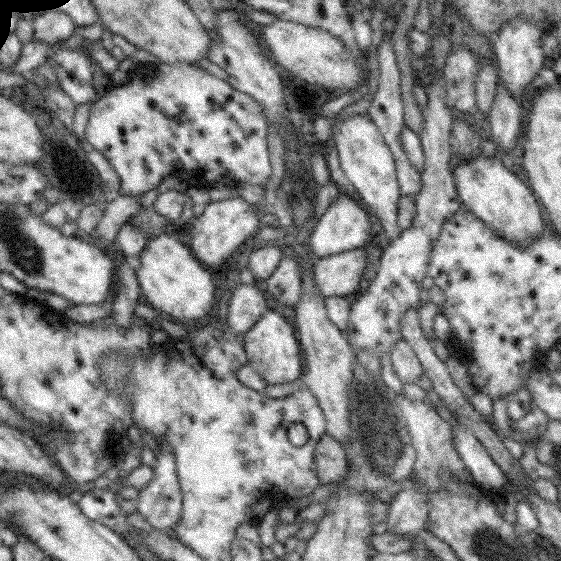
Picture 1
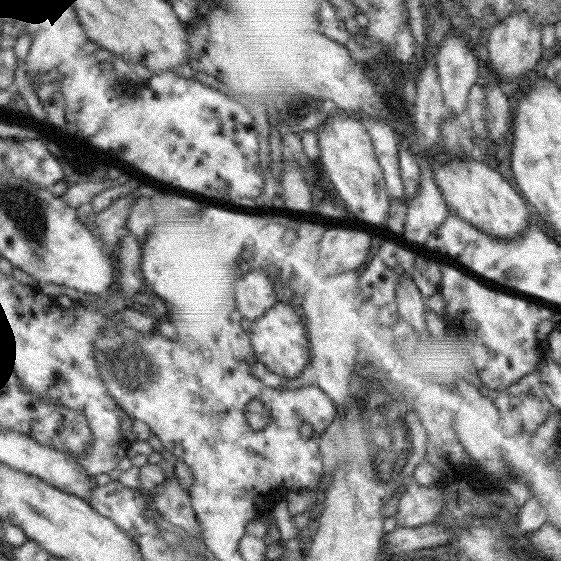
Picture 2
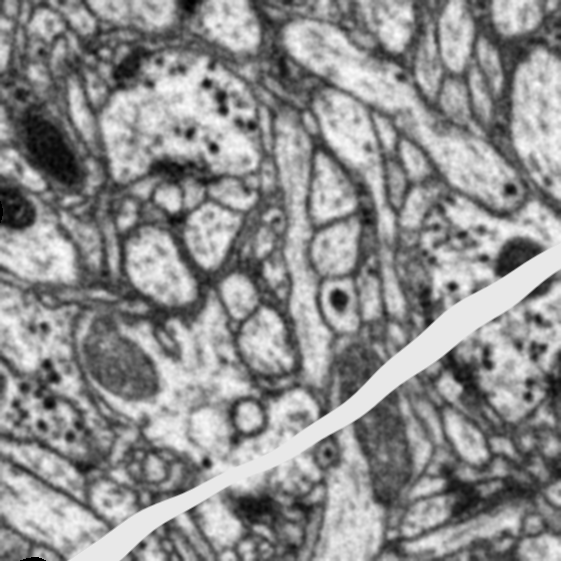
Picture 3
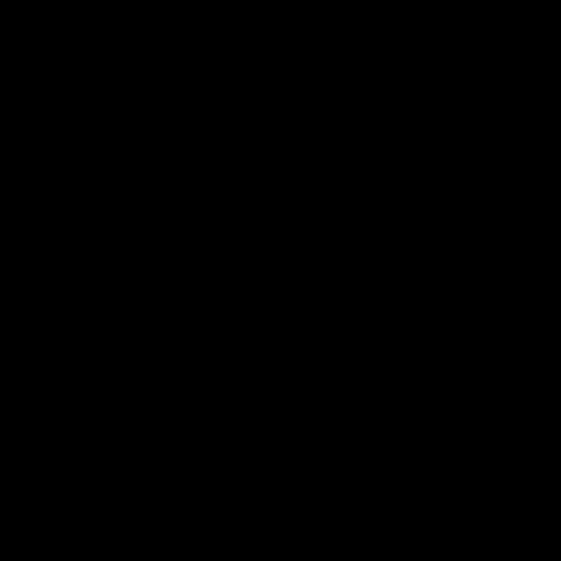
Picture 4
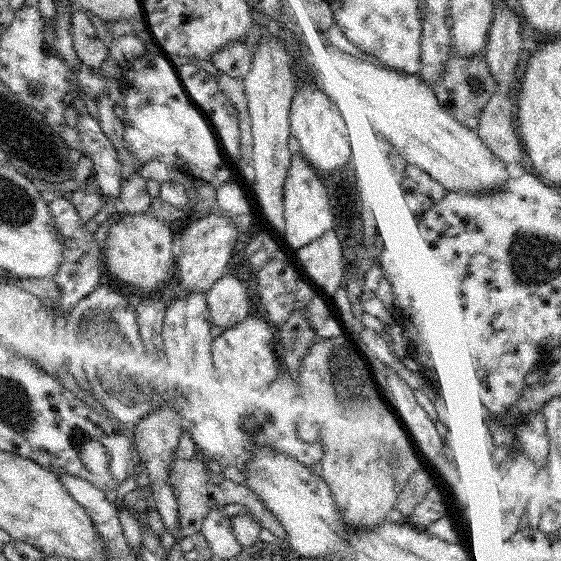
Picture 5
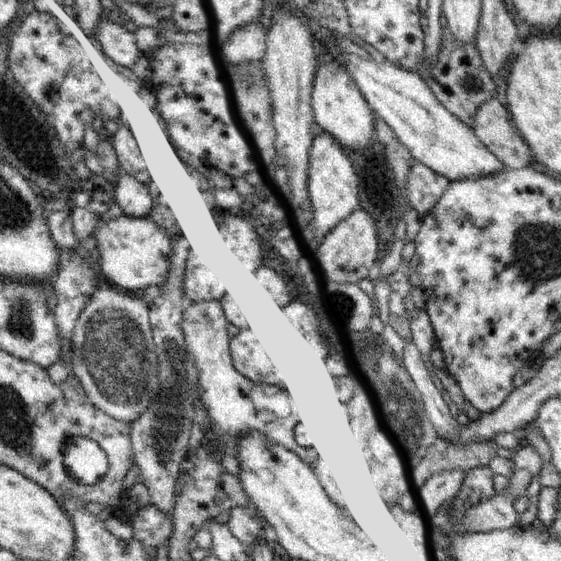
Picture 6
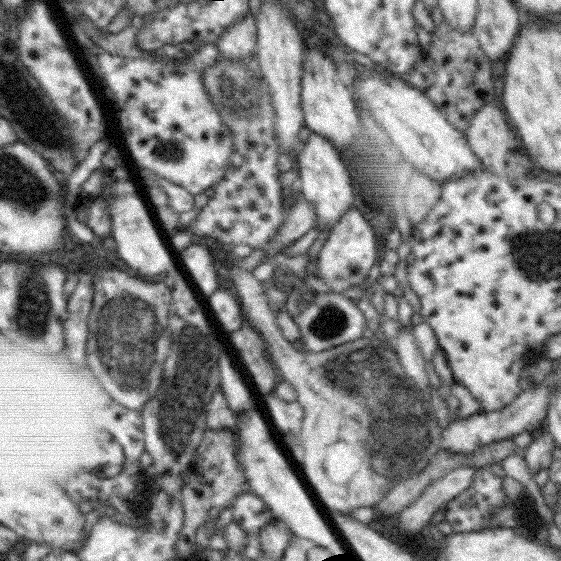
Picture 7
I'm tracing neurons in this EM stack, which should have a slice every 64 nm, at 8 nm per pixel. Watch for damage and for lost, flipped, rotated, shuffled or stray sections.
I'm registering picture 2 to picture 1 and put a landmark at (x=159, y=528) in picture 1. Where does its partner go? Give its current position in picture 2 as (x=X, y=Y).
(x=166, y=524)

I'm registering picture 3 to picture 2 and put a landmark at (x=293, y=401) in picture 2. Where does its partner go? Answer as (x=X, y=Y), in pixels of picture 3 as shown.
(x=282, y=403)

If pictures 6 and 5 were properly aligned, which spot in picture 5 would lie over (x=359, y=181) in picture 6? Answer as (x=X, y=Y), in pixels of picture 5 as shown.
(x=331, y=195)

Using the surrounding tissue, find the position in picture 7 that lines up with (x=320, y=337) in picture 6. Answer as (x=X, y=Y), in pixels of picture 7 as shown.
(x=268, y=363)

